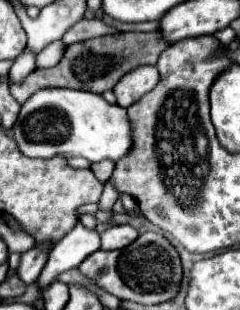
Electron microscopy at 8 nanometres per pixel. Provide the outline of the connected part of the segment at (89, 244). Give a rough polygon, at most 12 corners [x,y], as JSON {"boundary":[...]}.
{"boundary":[[75,225],[53,245],[37,279],[39,289],[55,275],[79,267],[97,249],[99,235]]}

